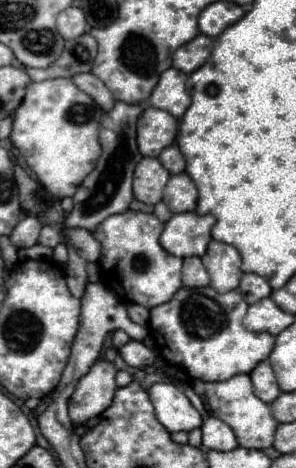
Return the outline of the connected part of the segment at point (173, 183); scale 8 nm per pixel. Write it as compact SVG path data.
M176 174L170 176L162 202L170 208L170 212L194 212L198 200L198 190L188 174Z

